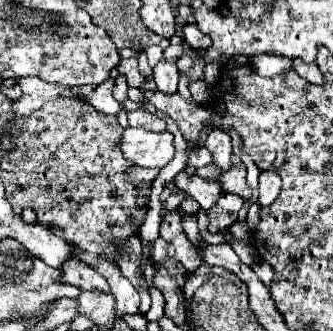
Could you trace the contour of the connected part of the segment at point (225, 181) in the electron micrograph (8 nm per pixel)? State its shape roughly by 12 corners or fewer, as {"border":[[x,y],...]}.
{"border":[[234,159],[232,167],[220,175],[226,193],[250,199],[246,165]]}

